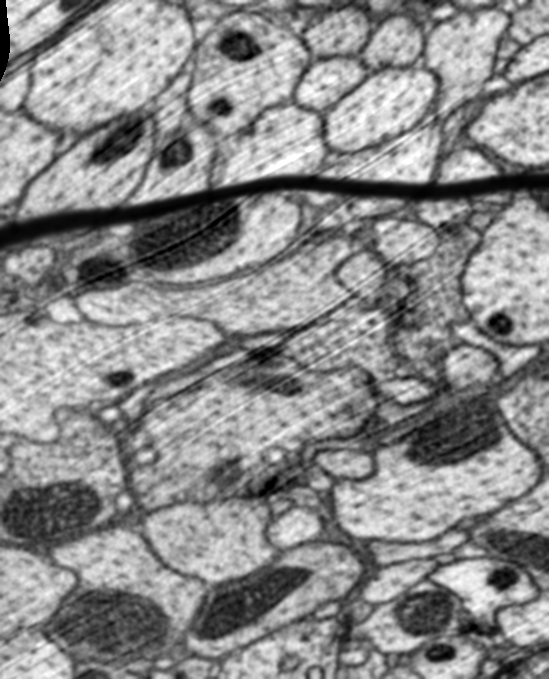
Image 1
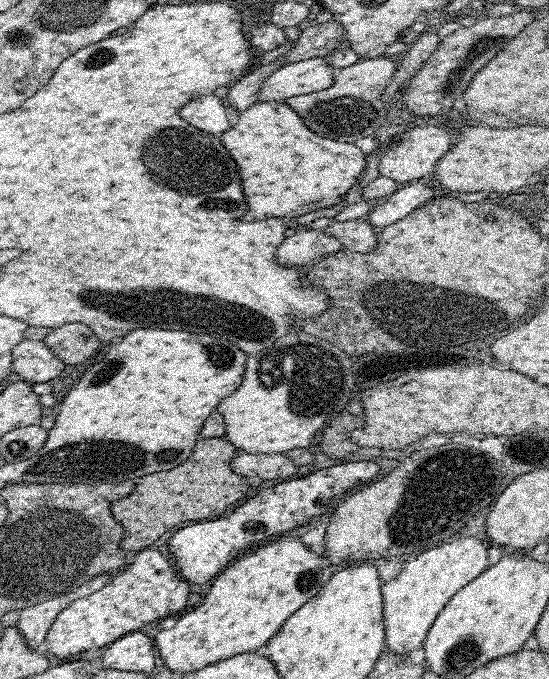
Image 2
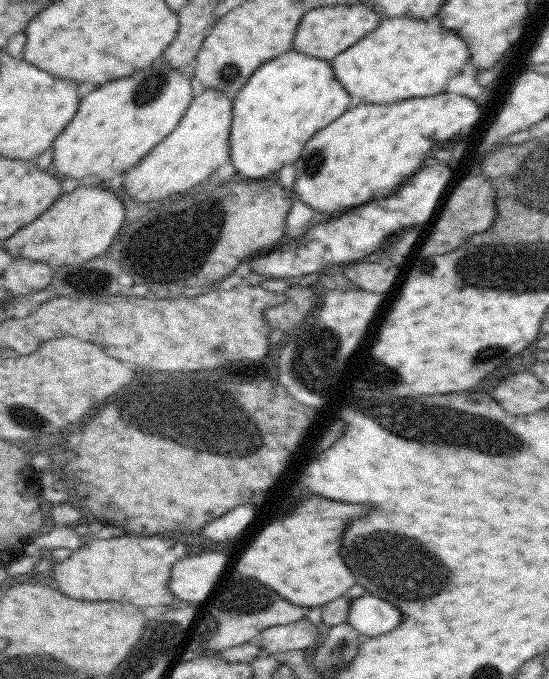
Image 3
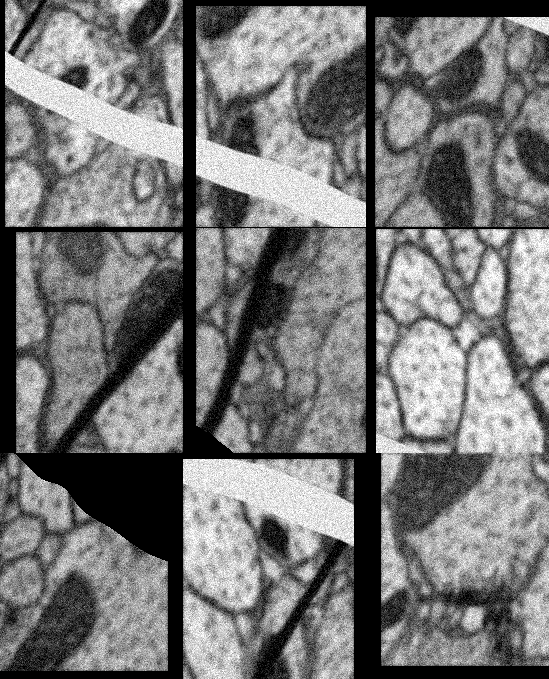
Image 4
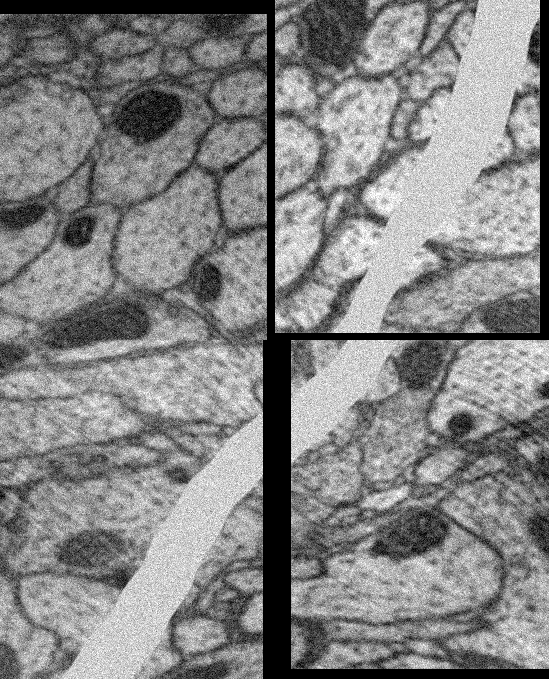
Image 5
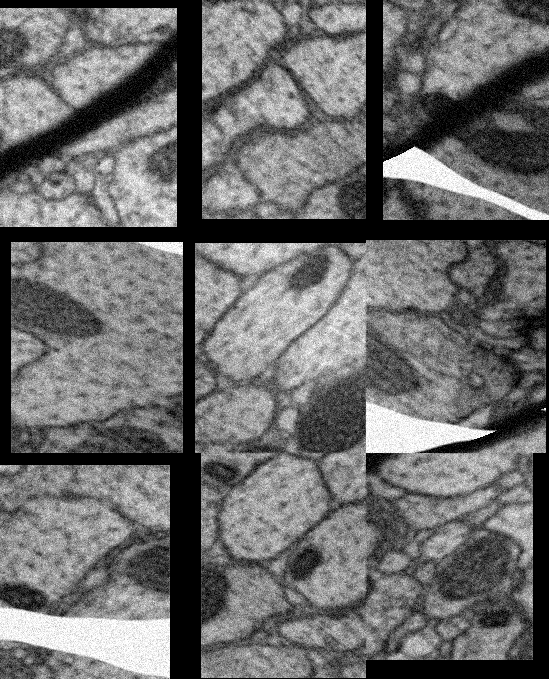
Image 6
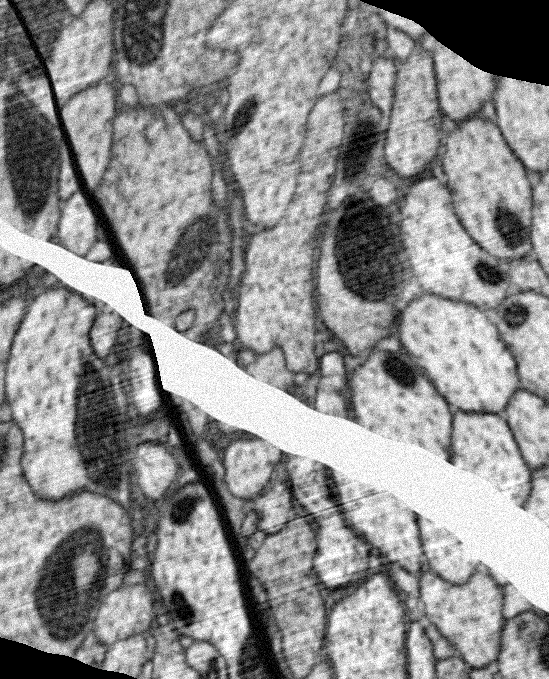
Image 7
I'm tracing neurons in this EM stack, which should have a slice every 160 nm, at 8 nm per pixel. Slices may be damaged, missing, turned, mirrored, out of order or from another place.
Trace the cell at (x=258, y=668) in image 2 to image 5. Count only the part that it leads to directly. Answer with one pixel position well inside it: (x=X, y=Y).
(x=282, y=154)

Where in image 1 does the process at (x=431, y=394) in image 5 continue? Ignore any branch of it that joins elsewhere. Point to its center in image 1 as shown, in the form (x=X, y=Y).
(x=436, y=296)

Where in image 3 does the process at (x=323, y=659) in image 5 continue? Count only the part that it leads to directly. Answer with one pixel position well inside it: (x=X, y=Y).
(x=300, y=636)

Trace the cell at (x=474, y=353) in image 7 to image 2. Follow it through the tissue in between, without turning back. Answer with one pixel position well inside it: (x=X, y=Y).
(x=328, y=643)

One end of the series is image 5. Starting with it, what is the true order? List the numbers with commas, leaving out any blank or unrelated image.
5, 1, 7, 6, 4, 3, 2

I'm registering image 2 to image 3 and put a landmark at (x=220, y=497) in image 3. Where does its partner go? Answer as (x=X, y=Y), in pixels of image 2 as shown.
(x=395, y=236)

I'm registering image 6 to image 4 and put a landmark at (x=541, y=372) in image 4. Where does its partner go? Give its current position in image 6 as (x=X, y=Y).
(x=286, y=75)

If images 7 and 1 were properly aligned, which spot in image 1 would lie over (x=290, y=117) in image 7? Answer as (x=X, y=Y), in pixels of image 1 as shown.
(x=93, y=334)

